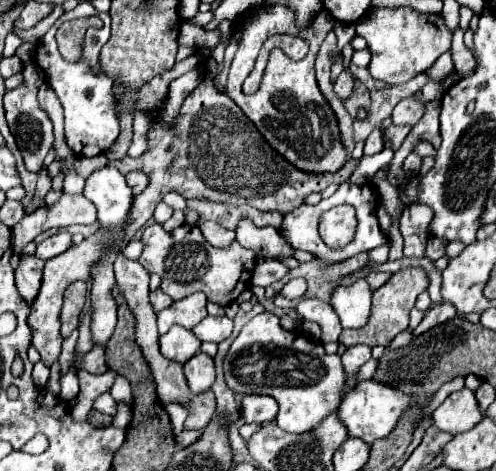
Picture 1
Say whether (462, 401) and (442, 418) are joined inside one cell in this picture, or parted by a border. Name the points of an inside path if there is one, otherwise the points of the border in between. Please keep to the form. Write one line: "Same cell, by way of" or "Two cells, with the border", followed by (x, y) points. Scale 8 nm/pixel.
Same cell, by way of (453, 413)

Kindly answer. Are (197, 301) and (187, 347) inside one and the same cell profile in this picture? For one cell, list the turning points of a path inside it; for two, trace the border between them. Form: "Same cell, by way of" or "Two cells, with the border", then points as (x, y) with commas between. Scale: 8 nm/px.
Two cells, with the border (160, 335), (166, 334), (175, 325), (183, 326), (192, 331)

